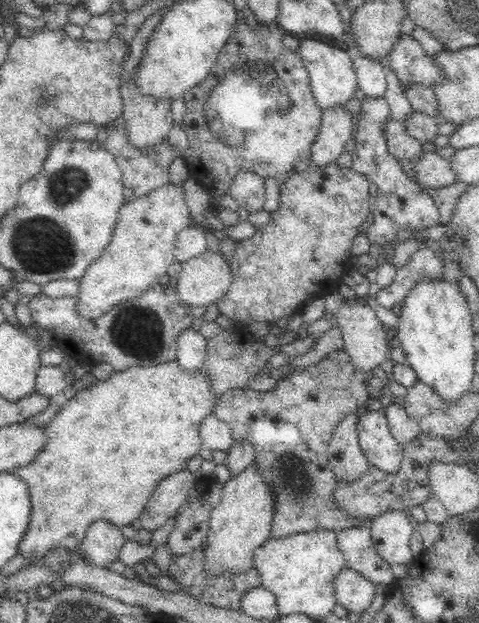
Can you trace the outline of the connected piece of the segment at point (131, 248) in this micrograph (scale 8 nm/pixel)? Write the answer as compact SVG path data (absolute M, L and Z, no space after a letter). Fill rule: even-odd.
M168 182L120 207L110 243L80 279L79 315L98 319L117 304L142 296L161 275L166 274L167 267L175 262L173 249L177 235L186 226L194 224L182 186Z

